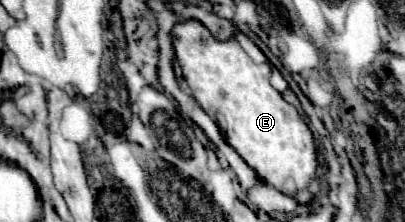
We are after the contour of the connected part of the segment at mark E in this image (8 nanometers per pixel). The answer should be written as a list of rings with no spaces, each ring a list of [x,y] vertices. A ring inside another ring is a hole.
[[[198,20],[176,24],[172,28],[172,44],[192,96],[220,126],[224,140],[242,160],[286,196],[296,196],[296,190],[306,188],[316,176],[316,144],[298,110],[272,88],[270,66],[256,64],[236,40],[214,40],[210,30]]]

